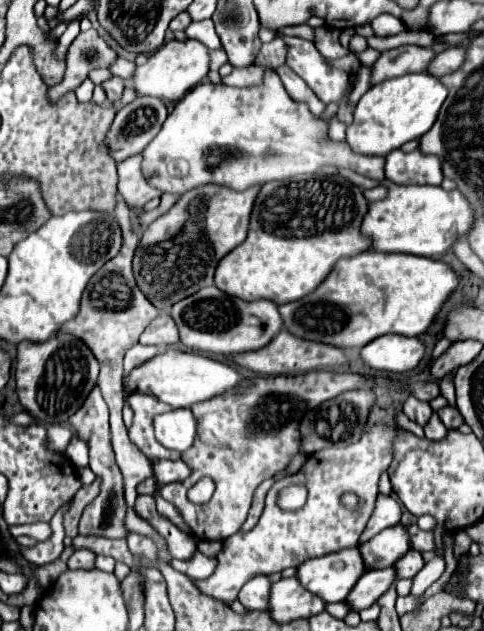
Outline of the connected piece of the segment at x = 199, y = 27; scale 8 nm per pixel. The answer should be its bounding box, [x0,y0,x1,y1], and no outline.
[185,20,221,50]

